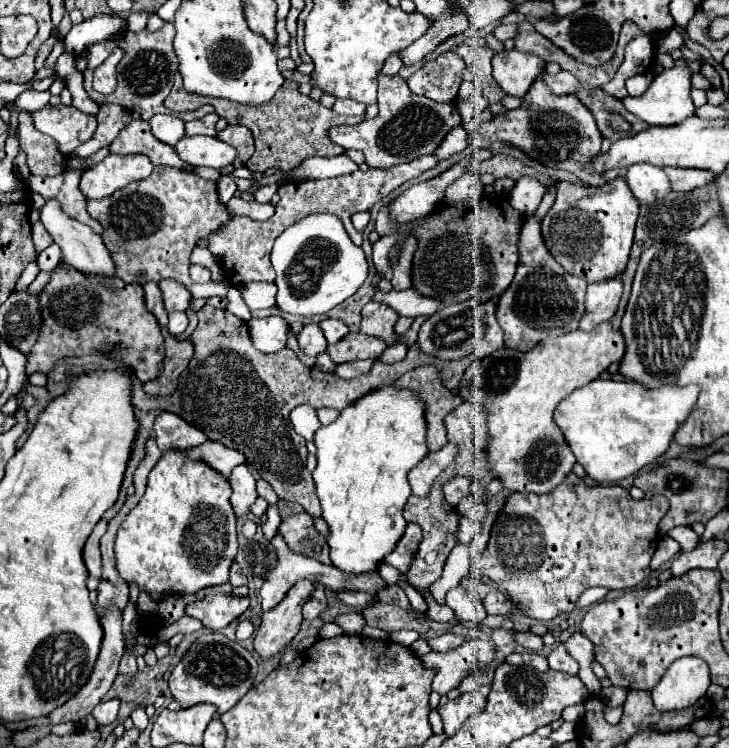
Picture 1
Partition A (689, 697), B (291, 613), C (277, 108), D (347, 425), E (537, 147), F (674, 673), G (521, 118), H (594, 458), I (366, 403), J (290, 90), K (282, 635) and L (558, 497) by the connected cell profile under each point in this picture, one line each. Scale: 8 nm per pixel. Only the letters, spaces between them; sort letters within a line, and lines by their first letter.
A F
B K
C J
D I
E G
H
L

